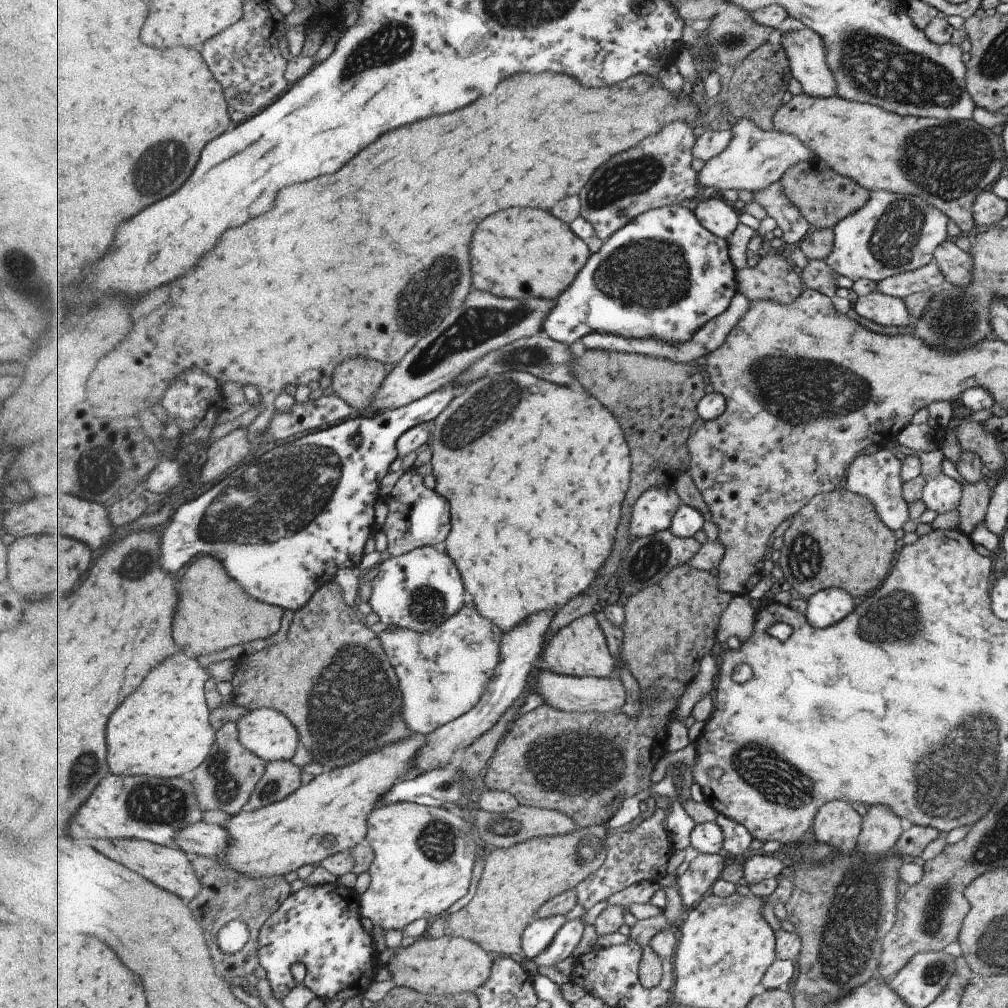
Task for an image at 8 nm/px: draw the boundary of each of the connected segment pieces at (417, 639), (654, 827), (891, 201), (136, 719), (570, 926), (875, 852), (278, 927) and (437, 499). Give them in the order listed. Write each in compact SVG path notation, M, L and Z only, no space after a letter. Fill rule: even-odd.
M472 599L467 600L461 612L451 616L435 630L417 632L411 628L387 627L380 635L387 656L395 666L395 672L398 673L401 682L403 720L407 720L407 728L411 728L411 732L425 734L425 736L471 712L479 704L479 700L483 700L487 688L491 688L491 680L495 680L499 664L502 663L503 630L495 626L491 620L487 620Z
M656 806L654 813L650 818L642 820L636 827L627 829L617 833L613 833L607 838L607 858L603 866L599 868L589 879L579 883L574 890L577 894L577 900L585 910L593 908L595 904L599 904L602 900L607 900L609 896L651 880L651 882L659 882L667 875L667 864L673 853L673 845L671 844L670 832L667 832L666 820L669 811L661 806Z
M870 190L870 198L858 211L845 216L832 229L833 248L825 264L832 272L852 281L884 278L911 272L932 260L933 251L946 238L947 216L918 196Z
M177 654L155 668L155 672L151 672L151 676L147 676L147 680L141 684L139 692L135 692L135 696L129 696L123 706L117 708L115 716L111 716L111 724L107 726L107 762L110 764L111 774L170 779L188 776L187 772L193 772L203 762L208 762L207 758L210 758L215 740L218 739L218 731L211 720L205 698L209 678L209 671L194 656L187 658L185 654Z
M578 917L567 921L567 924L553 938L553 942L539 956L535 956L532 962L537 967L555 966L559 962L565 962L579 946L585 928L587 928L585 918Z
M881 804L866 807L855 849L870 857L881 858L893 851L895 841L901 836L901 818Z
M339 882L327 883L322 886L305 886L294 892L288 899L282 902L280 907L267 919L259 935L259 954L261 965L266 971L268 991L274 998L283 1001L297 988L297 980L291 972L293 964L303 964L306 967L306 976L302 981L311 992L315 992L319 998L339 999L345 1001L353 996L362 997L369 987L375 983L375 976L379 969L377 959L377 946L371 938L371 934L361 924L362 895L353 889L345 887Z
M407 470L386 497L388 514L383 530L388 538L388 552L399 556L423 546L431 546L447 540L451 534L451 506L447 498L427 488L423 476L415 470Z

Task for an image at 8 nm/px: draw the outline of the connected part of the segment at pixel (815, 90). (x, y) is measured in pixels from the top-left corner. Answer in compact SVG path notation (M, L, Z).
M807 27L779 36L779 42L789 57L793 76L801 84L803 92L815 97L835 97L834 73L827 68L825 50L815 31Z

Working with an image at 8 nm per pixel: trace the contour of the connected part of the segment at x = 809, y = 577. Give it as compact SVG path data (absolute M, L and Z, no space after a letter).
M843 487L815 495L815 498L793 518L789 528L781 534L783 535L780 536L779 562L783 566L785 578L806 600L815 592L829 587L845 590L855 601L861 594L874 592L879 588L881 580L887 576L897 546L893 531L879 520L872 501Z

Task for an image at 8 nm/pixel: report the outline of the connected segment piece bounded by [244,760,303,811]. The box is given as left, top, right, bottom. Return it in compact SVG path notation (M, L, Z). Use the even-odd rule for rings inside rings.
M289 760L269 761L245 811L254 811L294 795L303 786L301 768Z

